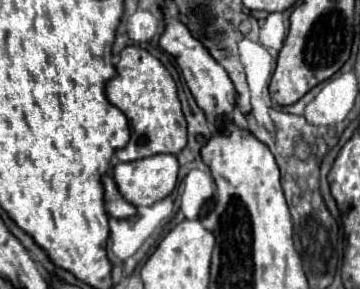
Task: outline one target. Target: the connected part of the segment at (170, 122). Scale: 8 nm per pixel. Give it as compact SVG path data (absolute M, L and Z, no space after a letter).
M138 45L124 47L116 65L116 77L106 83L106 97L130 123L130 141L116 151L120 161L136 161L158 153L180 153L186 147L186 121L180 109L176 83L166 67Z

